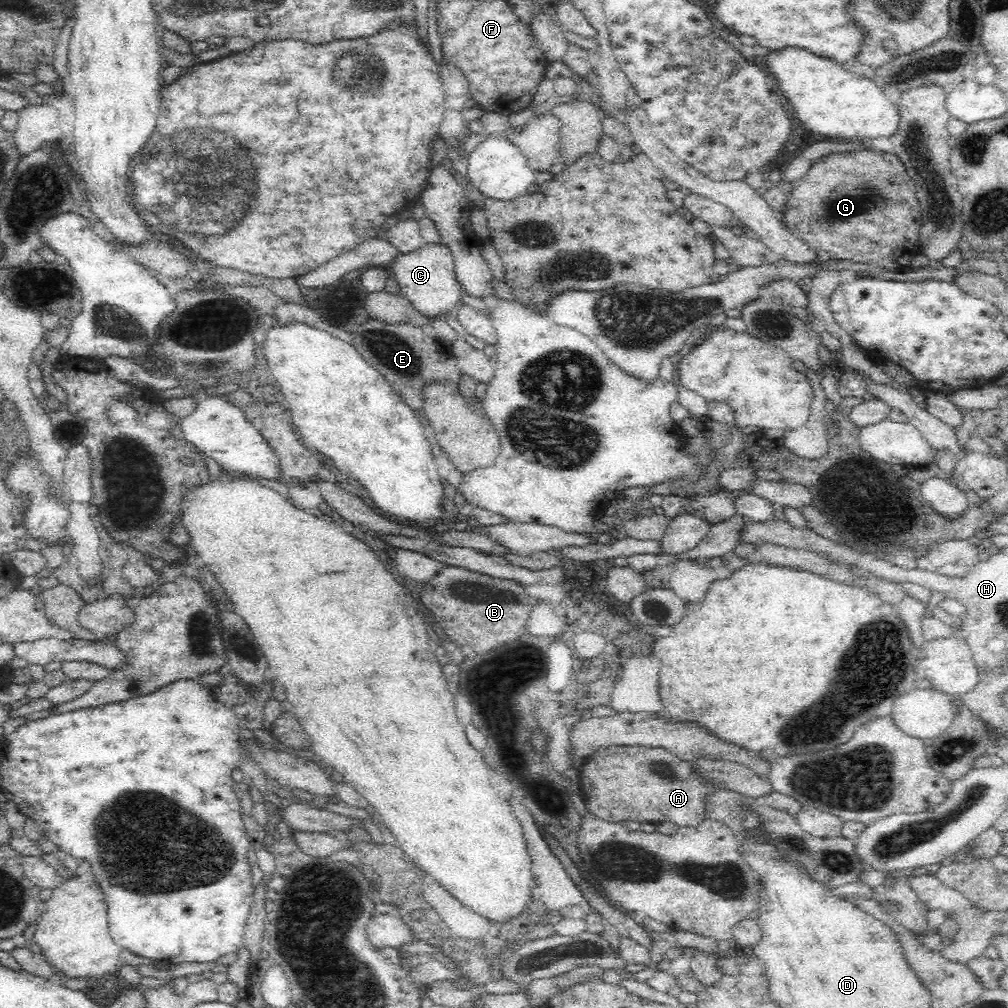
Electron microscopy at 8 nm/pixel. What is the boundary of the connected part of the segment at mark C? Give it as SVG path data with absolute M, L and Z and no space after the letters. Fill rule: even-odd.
M426 243L416 250L400 253L391 263L394 280L400 286L400 294L408 297L420 313L428 317L438 317L453 310L464 294L456 277L454 253L444 243Z

